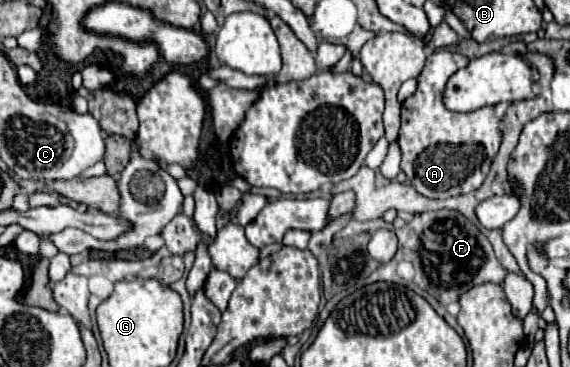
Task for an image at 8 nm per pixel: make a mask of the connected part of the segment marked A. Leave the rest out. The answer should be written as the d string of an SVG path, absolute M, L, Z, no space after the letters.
M439 50L429 54L417 78L417 92L401 106L401 130L397 138L403 152L401 170L407 174L413 188L427 198L451 198L477 190L501 144L501 122L495 118L493 106L459 114L449 112L443 104L447 78L467 64L469 58L457 52Z

